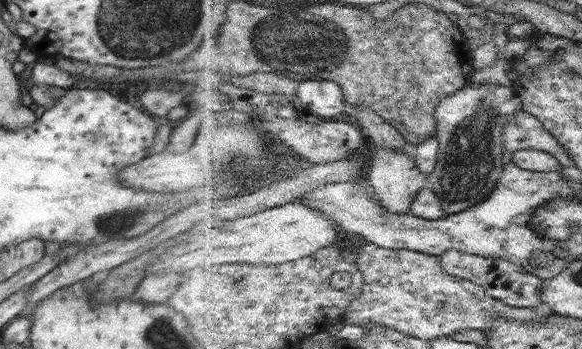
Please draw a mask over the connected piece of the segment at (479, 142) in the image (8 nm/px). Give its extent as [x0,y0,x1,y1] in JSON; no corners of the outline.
[429,81,525,215]

